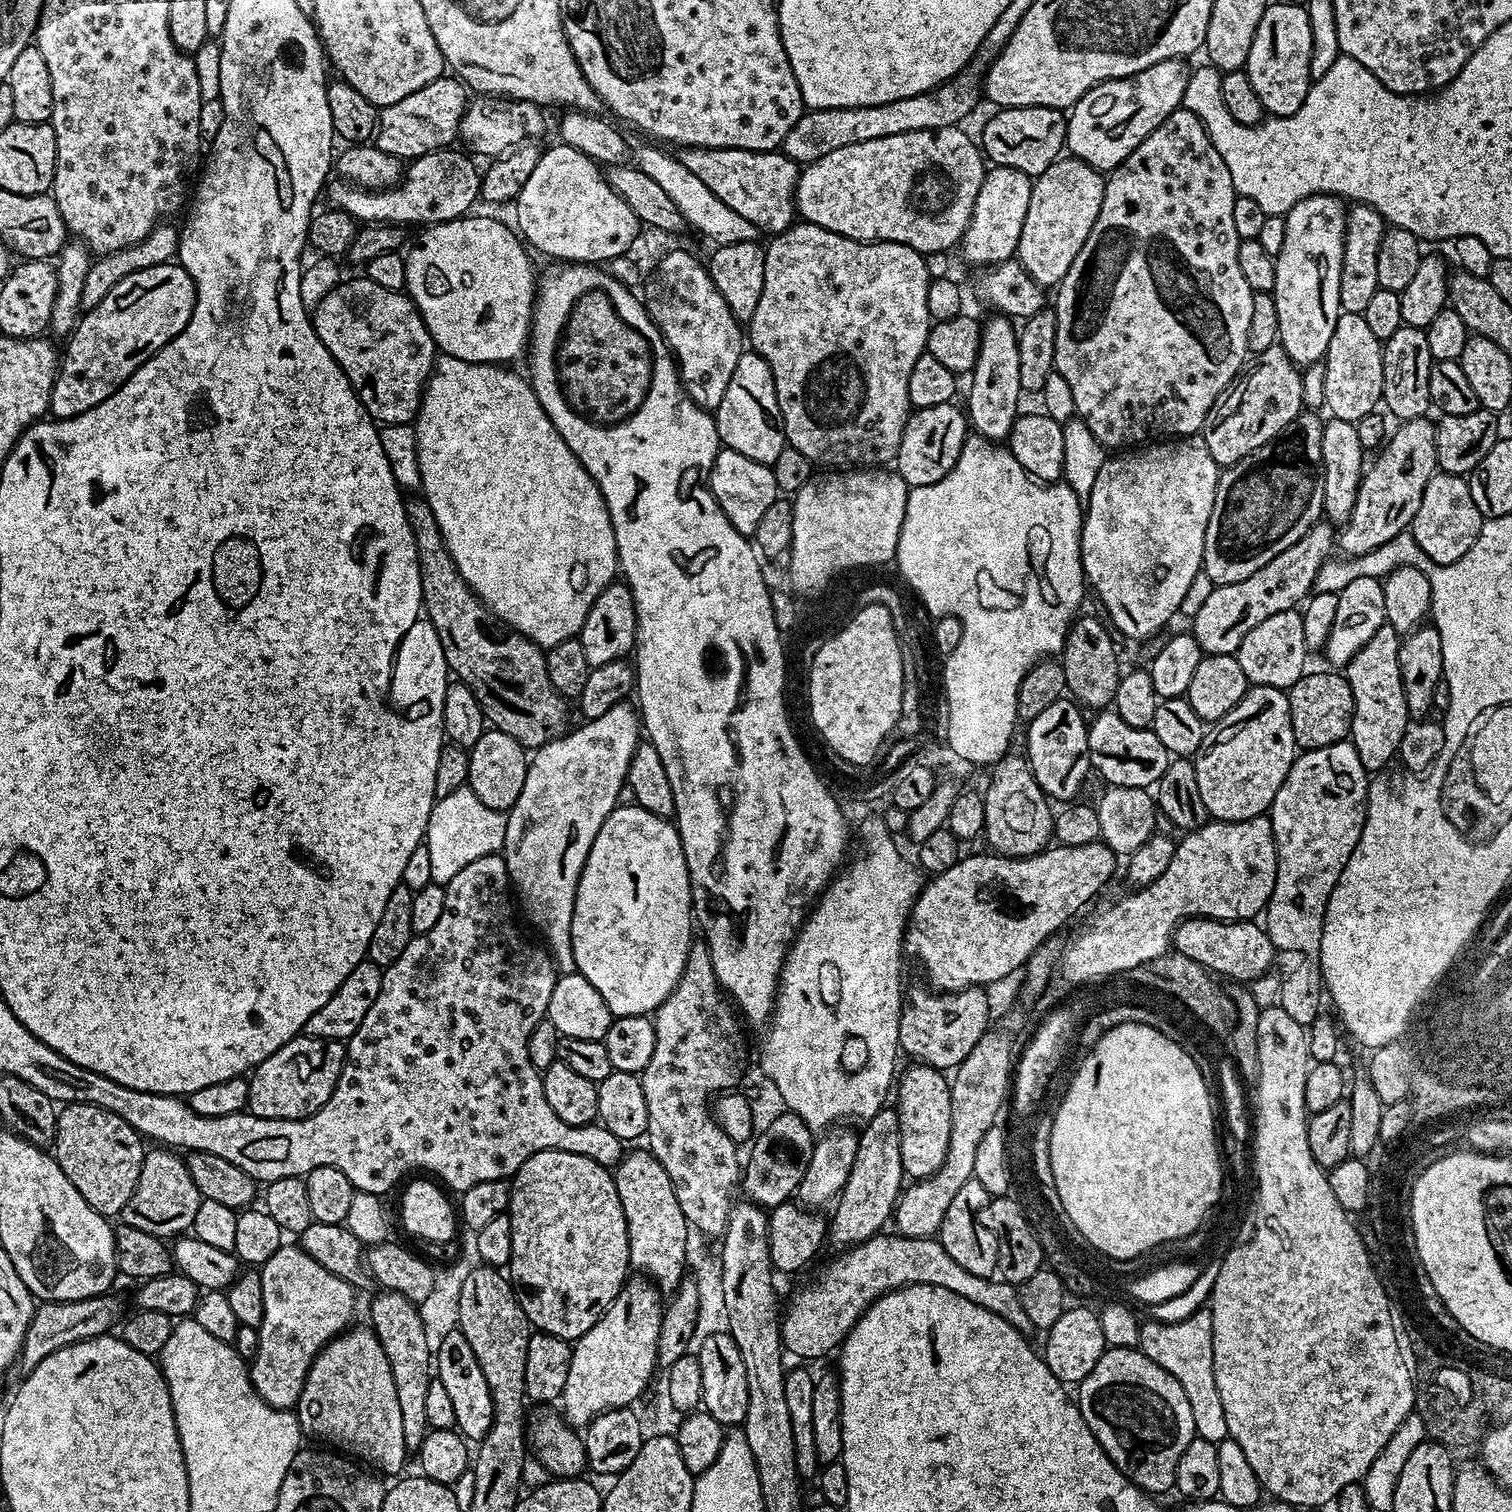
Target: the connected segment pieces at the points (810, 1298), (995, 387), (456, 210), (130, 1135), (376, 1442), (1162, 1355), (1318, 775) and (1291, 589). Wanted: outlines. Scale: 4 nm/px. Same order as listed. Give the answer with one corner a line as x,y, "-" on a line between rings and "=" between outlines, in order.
877,1234
860,1244
845,1247
805,1288
800,1288
792,1296
788,1309
783,1309
780,1321
780,1338
784,1342
784,1351
789,1357
797,1356
797,1361
820,1360
837,1351
850,1330
860,1320
860,1315
887,1292
895,1288
904,1288
908,1284
942,1286
962,1294
969,1302
1006,1318
1010,1326
1028,1334
1033,1331
1030,1318
1022,1311
1022,1298
1017,1285
992,1276
970,1274
941,1246
939,1239
923,1236
910,1238
899,1234
884,1236
=
992,314
989,317
988,321
986,319
983,321
980,330
980,349
978,350
976,364
970,373
972,385
968,388
966,415
969,425
974,429
975,435
984,436
987,440
1004,442
1007,441
1012,429
1012,423
1016,421
1017,415
1021,411
1020,397
1022,397
1022,391
1019,384
1018,328
1007,316
=
454,148
440,149
415,157
407,167
403,180
392,189
365,189
347,181
333,179
326,188
326,200
333,209
341,210
355,221
364,224
389,223
440,224
467,215
482,192
482,174
479,167
=
65,1103
59,1109
56,1117
56,1138
54,1141
54,1155
60,1168
74,1182
78,1194
86,1198
86,1202
95,1212
101,1212
106,1218
119,1217
130,1201
130,1196
134,1194
135,1187
138,1186
139,1171
142,1170
143,1158
146,1153
146,1144
139,1132
133,1130
130,1122
118,1118
110,1110
102,1106
93,1104
73,1104
=
349,1327
339,1336
335,1336
316,1355
308,1371
308,1377
304,1379
300,1401
297,1402
294,1413
300,1420
305,1437
313,1436
316,1440
325,1440
328,1443
325,1445
341,1453
351,1454
365,1465
373,1464
368,1466
373,1469
381,1468
376,1469
381,1473
400,1471
403,1473
404,1459
410,1456
410,1450
404,1444
402,1409
398,1407
398,1393
394,1390
394,1374
390,1374
390,1362
386,1362
386,1350
382,1350
382,1342
378,1342
371,1327
356,1327
=
1200,1307
1182,1321
1145,1319
1140,1326
1138,1348
1146,1354
1146,1358
1158,1362
1162,1370
1178,1378
1178,1382
1186,1390
1186,1398
1194,1414
1196,1436
1215,1445
1229,1439
1226,1410
1222,1410
1222,1398
1218,1398
1218,1386
1214,1378
1211,1311
1207,1307
=
1351,742
1301,751
1292,764
1290,774
1286,774
1286,782
1282,782
1270,809
1278,854
1278,870
1274,890
1262,916
1262,927
1277,953
1300,952
1296,954
1304,958
1319,953
1330,894
1346,862
1350,862
1350,854
1354,854
1358,838
1362,838
1369,783
1370,774
1362,766
1362,758
1358,758
1358,750
=
1318,522
1301,540
1294,542
1294,546
1282,550
1278,558
1270,558
1262,570
1254,570
1250,578
1216,586
1196,616
1190,620
1190,634
1198,642
1201,653
1231,656
1240,649
1242,638
1246,638
1246,634
1250,634
1258,622
1266,622
1270,614
1282,614
1282,610
1303,605
1313,591
1319,568
1333,552
1333,525

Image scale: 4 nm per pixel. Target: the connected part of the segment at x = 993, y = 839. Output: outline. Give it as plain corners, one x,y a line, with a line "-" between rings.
1009,752
991,767
991,782
982,793
986,806
984,839
995,855
1008,857
1035,856
1051,841
1053,809
1037,784
1027,759
1020,753

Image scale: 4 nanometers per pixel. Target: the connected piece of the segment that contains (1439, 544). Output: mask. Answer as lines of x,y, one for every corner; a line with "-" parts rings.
1437,471
1436,475
1430,478
1430,482
1426,482
1422,506
1418,506
1418,514
1414,514
1410,531
1422,550
1434,562
1449,564
1462,558
1462,554
1466,554
1466,550
1474,546
1485,519
1480,508
1474,506
1471,483
1463,476

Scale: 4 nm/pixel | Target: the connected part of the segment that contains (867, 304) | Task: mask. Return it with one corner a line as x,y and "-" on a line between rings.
807,222
793,223
792,227
787,228
785,232
777,232
771,237
772,240
766,244
764,248
764,281
762,282
762,298
758,298
758,307
754,310
754,318
747,321
746,324
746,340
750,345
751,351
757,352
762,358
766,358
766,362
770,366
770,370
774,374
774,390
778,398
778,406
782,414
782,422
784,423
784,439
787,447
799,450
800,453
806,454
806,458
812,460
816,466
884,466
895,461
898,454
898,446
902,442
902,434
904,427
910,415
912,403
910,402
910,370
914,370
914,362
918,362
920,355
926,351
928,346
928,332
934,323
930,310
926,306
926,294
928,293
928,282
930,273
926,262
924,261
925,253
914,250
905,244
898,242
890,242
889,240
877,240
875,242
865,242
862,240
851,240
842,234
834,234
830,230
826,230
817,224
809,224

